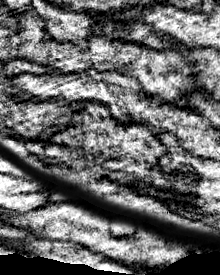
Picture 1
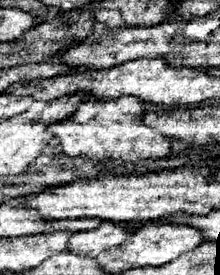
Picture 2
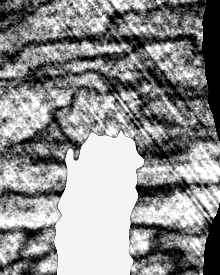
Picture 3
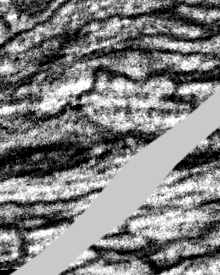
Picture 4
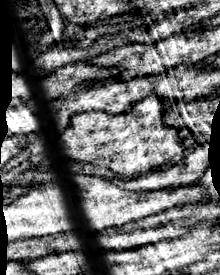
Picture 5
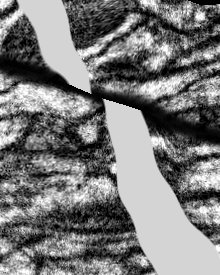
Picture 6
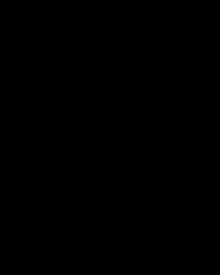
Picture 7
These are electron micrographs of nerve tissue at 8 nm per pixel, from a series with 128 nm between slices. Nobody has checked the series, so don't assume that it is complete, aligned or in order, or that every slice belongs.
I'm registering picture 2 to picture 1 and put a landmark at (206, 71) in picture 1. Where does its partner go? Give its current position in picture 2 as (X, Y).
(14, 58)

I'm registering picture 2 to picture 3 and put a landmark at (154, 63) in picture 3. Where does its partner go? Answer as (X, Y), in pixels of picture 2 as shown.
(162, 70)

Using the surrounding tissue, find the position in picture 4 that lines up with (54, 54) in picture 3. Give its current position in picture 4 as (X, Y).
(73, 46)

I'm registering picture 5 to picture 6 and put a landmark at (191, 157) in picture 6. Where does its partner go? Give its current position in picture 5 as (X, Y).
(135, 188)

